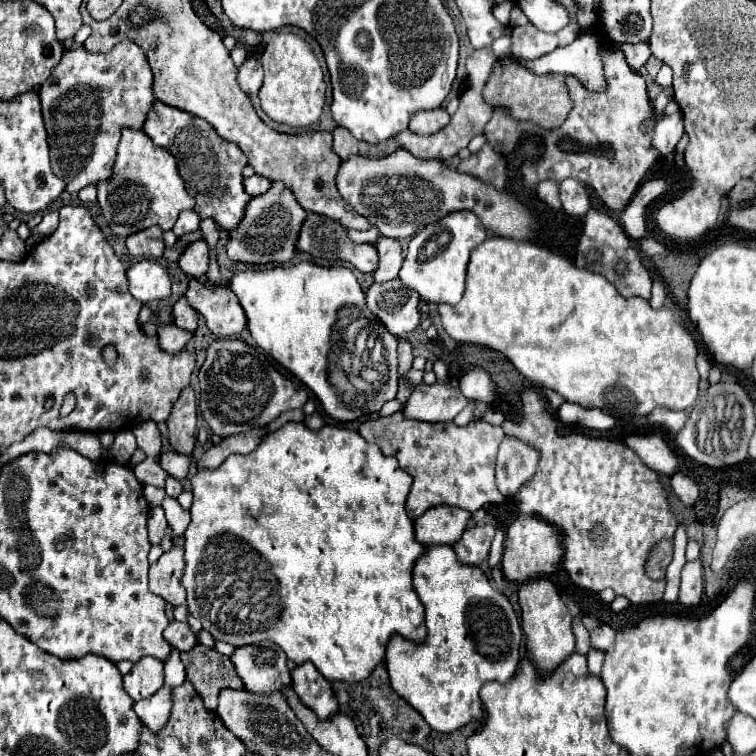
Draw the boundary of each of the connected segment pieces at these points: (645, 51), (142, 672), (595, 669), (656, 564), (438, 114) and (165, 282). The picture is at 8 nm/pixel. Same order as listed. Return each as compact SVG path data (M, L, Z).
M621 44L619 50L625 54L627 64L629 64L635 72L637 72L637 70L647 62L647 58L651 56L649 44Z
M141 658L133 664L131 672L123 676L127 694L137 702L149 698L163 686L163 662L157 658Z
M591 648L589 656L587 656L587 666L589 666L589 672L599 676L601 674L601 666L603 666L603 652L597 650L597 648Z
M671 538L671 540L661 540L661 542L653 548L653 552L651 552L651 556L649 556L647 576L649 576L649 578L655 578L655 580L665 578L665 570L667 570L667 566L671 564L671 560L673 560L673 538Z
M443 108L423 110L423 112L415 112L415 116L411 116L409 130L415 134L435 134L441 128L445 128L447 122L449 122L449 114Z
M143 260L133 264L127 270L127 278L129 278L129 292L141 302L167 300L171 296L169 274L157 262Z

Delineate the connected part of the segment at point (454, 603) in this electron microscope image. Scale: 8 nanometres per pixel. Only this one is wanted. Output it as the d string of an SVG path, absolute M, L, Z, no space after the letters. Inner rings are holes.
M429 546L427 554L421 556L413 570L415 592L425 606L427 620L427 642L415 644L403 636L393 636L387 644L385 666L393 690L411 704L431 726L431 730L449 734L465 724L479 720L483 722L485 712L479 698L479 690L485 682L507 682L513 678L521 660L521 626L517 614L505 594L497 592L481 568L465 566L457 560L451 546Z

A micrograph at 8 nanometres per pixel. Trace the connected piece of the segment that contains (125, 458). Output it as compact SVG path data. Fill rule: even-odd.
M131 430L116 432L114 442L109 448L109 456L119 464L129 464L131 454L137 450L137 442Z

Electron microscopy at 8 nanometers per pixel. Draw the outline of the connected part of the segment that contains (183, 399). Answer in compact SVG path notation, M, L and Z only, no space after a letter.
M189 386L181 392L179 402L175 402L171 416L167 418L167 438L175 452L191 454L197 442L195 432L197 432L197 404L195 392Z

